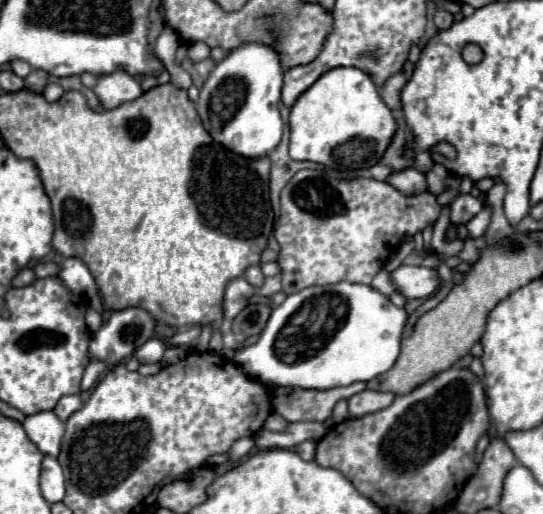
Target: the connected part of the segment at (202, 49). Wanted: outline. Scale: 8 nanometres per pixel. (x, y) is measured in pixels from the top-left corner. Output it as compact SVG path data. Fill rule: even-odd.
M193 43L191 47L189 47L189 59L191 61L203 61L203 59L207 59L209 57L209 45L207 43Z

